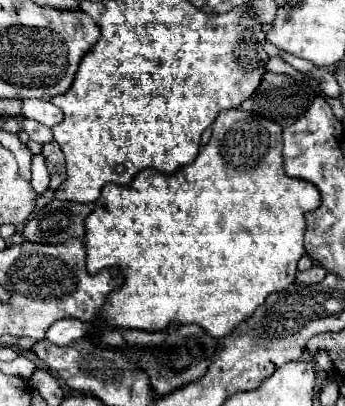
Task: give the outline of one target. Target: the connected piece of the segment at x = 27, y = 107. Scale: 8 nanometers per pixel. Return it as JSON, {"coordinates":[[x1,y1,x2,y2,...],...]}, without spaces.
{"coordinates":[[25,100,21,114,25,118,31,118,31,120,45,124,47,128,51,128,51,126,55,126,63,120,63,112,57,106,53,106,51,102,45,102,45,100]]}

